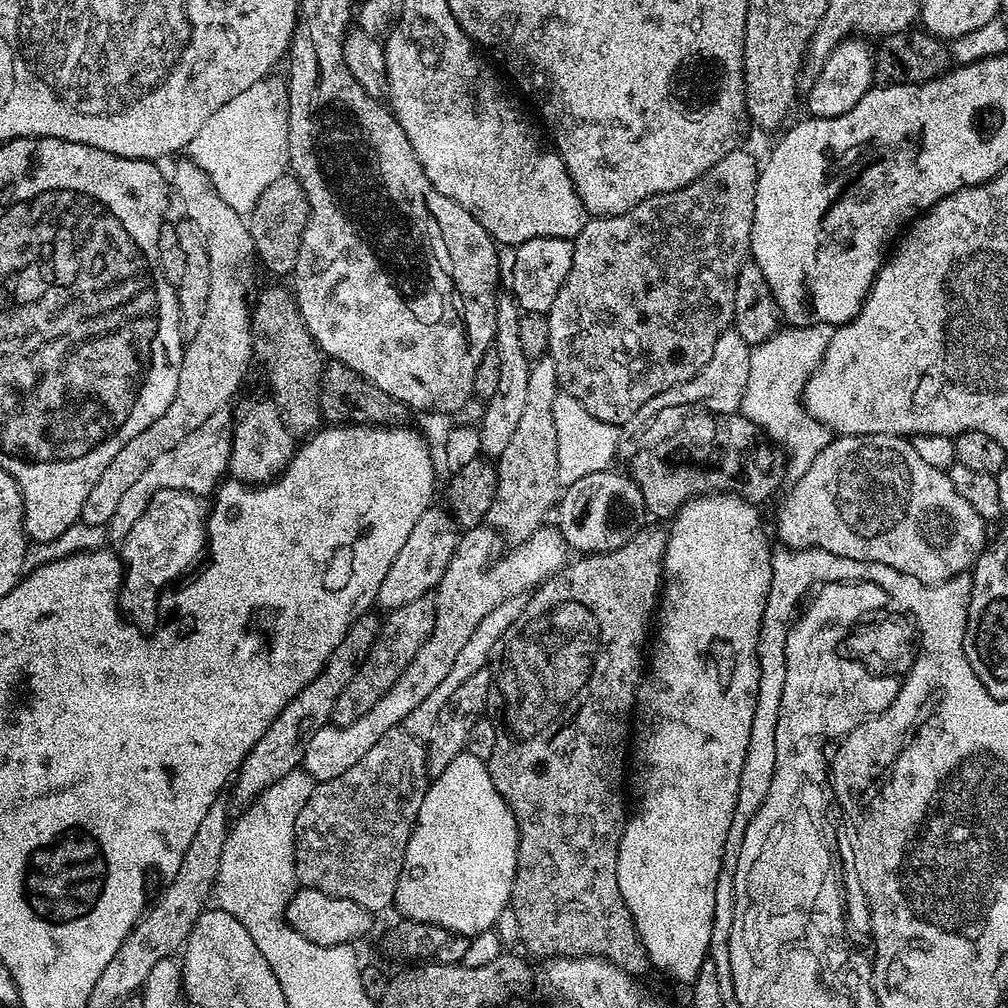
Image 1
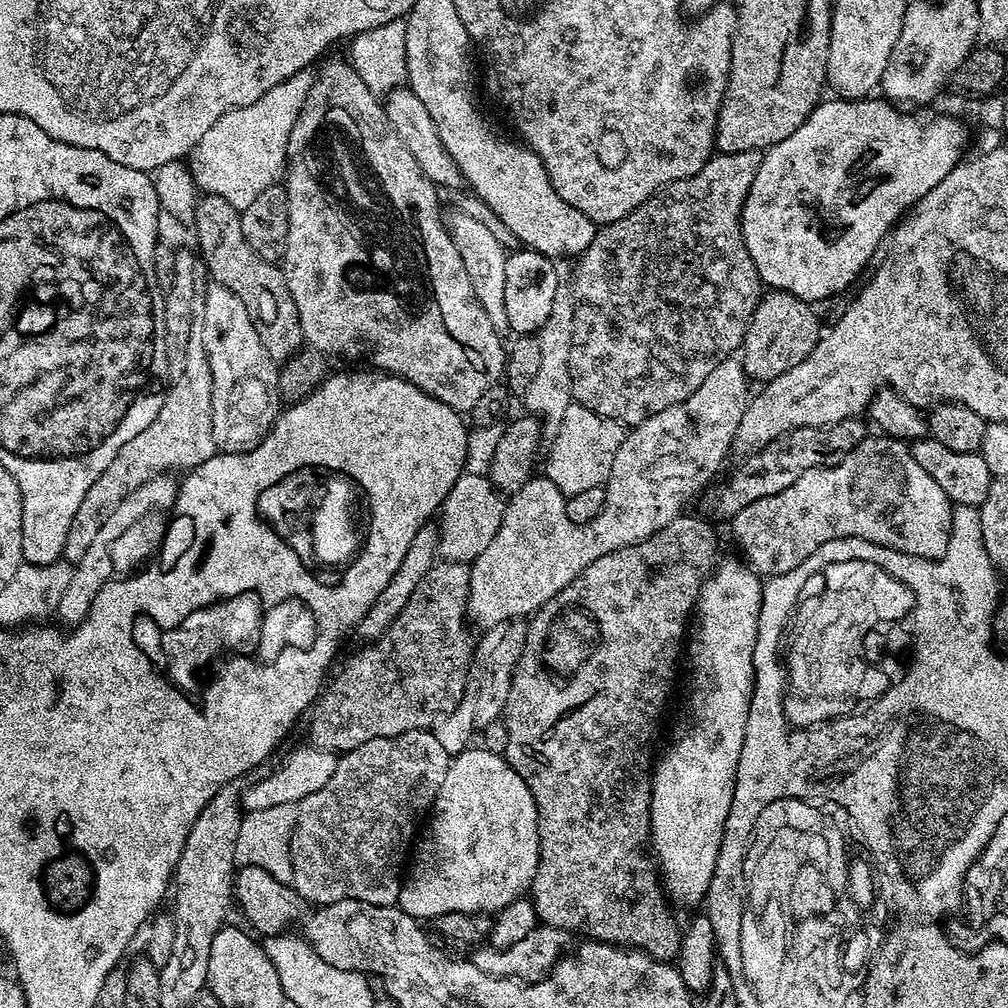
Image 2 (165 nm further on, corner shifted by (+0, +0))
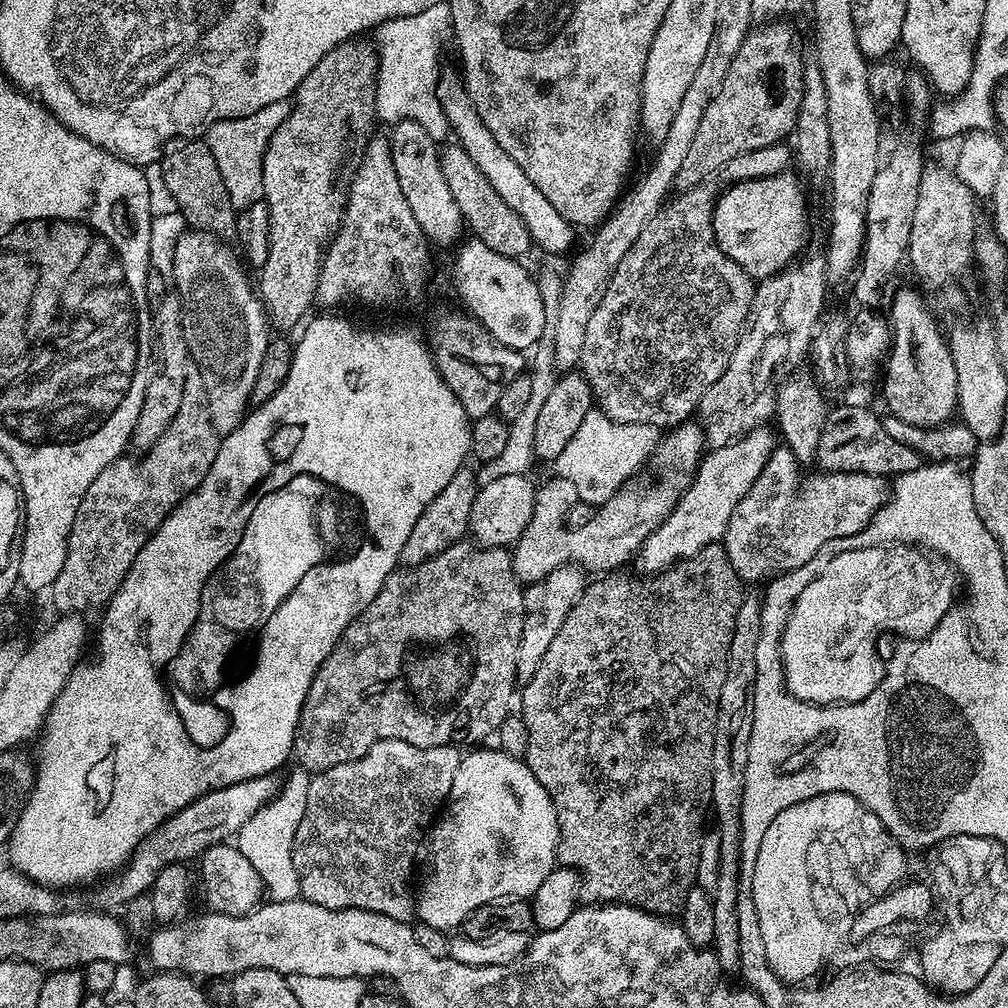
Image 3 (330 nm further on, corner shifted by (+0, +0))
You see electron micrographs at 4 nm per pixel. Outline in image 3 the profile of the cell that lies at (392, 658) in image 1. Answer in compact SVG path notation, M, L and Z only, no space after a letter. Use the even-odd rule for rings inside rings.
M461 542L452 544L442 554L430 558L421 564L413 564L403 570L391 572L378 590L378 598L366 606L346 626L342 638L330 650L326 662L314 674L314 682L310 682L310 690L306 702L302 706L300 725L296 727L296 742L294 745L294 760L299 767L309 774L325 772L334 766L342 766L346 762L354 762L366 754L370 746L374 746L383 740L401 740L410 742L410 746L422 746L433 748L434 746L455 745L456 740L484 740L488 732L499 733L502 722L510 715L514 697L518 692L518 681L516 679L516 659L518 658L518 646L520 635L524 625L526 607L524 608L524 592L519 580L516 579L512 569L512 553L508 548L486 548L477 546L472 542Z

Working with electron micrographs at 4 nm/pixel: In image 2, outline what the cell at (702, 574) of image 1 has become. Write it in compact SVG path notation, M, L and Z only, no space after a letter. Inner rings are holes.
M721 559L700 587L694 609L696 625L693 628L691 625L686 640L686 660L688 656L692 667L692 677L688 680L688 713L677 726L664 757L655 761L653 769L650 848L669 901L684 908L699 905L708 893L710 878L714 878L714 862L718 862L726 814L730 814L730 802L734 802L738 754L742 754L742 738L746 738L746 718L752 697L752 651L758 634L758 610L762 606L764 586L761 577L743 559L735 559Z

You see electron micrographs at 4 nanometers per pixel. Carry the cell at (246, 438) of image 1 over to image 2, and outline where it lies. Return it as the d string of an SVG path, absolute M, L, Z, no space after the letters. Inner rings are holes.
M215 282L202 292L202 342L208 351L210 374L214 382L214 395L211 399L213 415L214 444L219 453L244 453L254 449L268 435L276 418L282 410L278 378L280 369L277 361L266 354L266 346L262 346L262 338L258 338L258 330L254 330L254 322L250 314L246 314L246 306L242 306L242 298L234 294L226 286Z

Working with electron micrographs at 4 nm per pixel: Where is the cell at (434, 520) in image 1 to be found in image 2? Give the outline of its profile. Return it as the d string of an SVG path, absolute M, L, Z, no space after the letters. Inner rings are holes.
M464 472L450 486L450 494L446 494L438 513L438 527L440 530L439 555L445 560L453 560L459 564L471 565L472 561L490 546L498 526L504 517L505 497L492 485L487 476Z

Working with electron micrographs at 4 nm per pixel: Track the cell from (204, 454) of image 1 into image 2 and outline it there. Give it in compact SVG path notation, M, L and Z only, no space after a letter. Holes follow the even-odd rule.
M175 475L155 476L150 478L150 482L144 482L142 486L138 486L138 490L126 494L126 498L122 498L122 502L118 502L118 506L114 506L114 514L110 514L110 518L106 518L106 522L102 522L102 530L98 530L94 542L90 542L86 554L82 554L82 558L75 561L70 586L66 586L66 594L62 594L62 602L58 602L55 610L57 617L61 616L68 626L75 626L84 621L98 590L102 590L102 586L106 586L106 582L113 579L111 544L121 537L124 530L129 529L144 515L150 515L157 510L165 510L164 508L175 509L177 491L178 480Z

